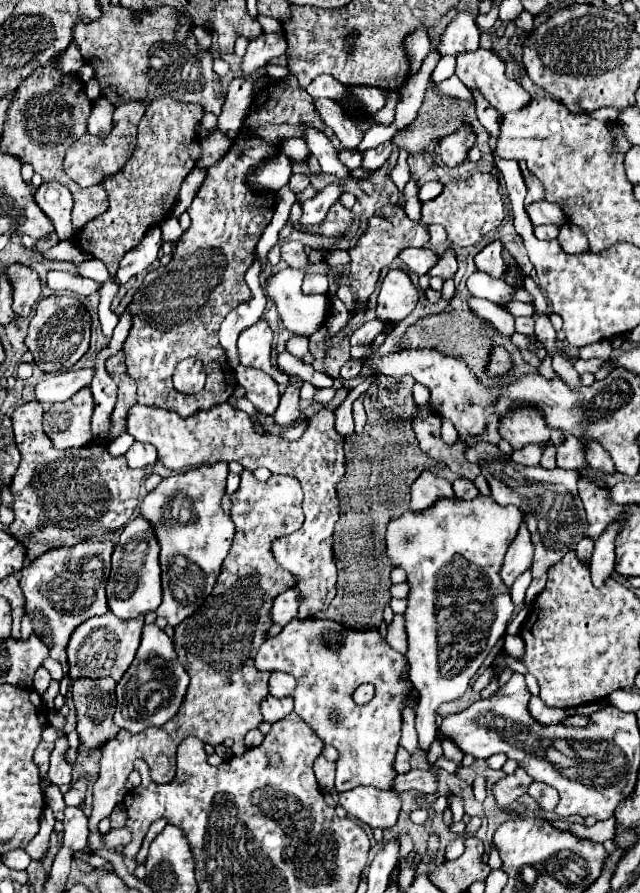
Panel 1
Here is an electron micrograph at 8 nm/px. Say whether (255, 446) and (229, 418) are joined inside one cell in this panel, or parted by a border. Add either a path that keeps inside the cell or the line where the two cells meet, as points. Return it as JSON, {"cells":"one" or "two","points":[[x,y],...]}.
{"cells":"one","points":[[243,435]]}

